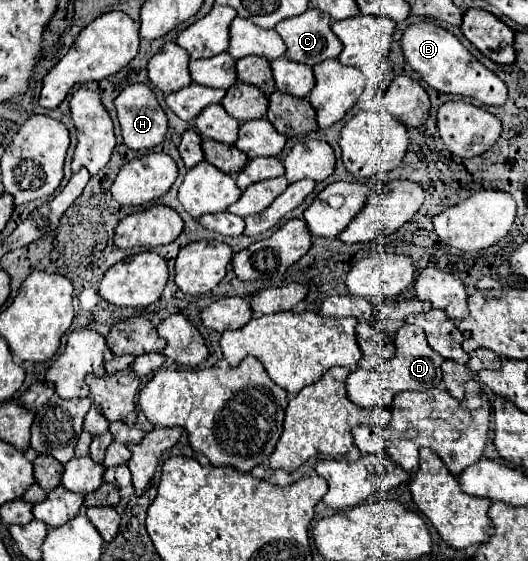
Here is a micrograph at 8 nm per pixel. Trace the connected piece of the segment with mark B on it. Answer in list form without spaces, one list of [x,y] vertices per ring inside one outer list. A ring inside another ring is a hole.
[[[416,22],[408,26],[402,34],[402,52],[406,62],[412,66],[414,72],[422,76],[422,80],[438,92],[466,96],[482,102],[484,106],[500,106],[506,102],[506,84],[482,66],[464,46],[462,42],[442,26],[432,22]]]

